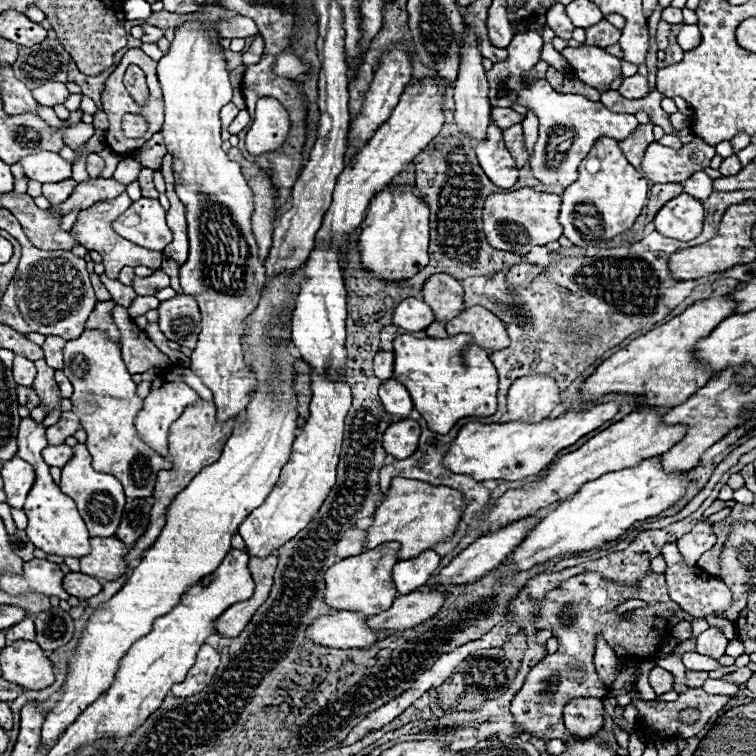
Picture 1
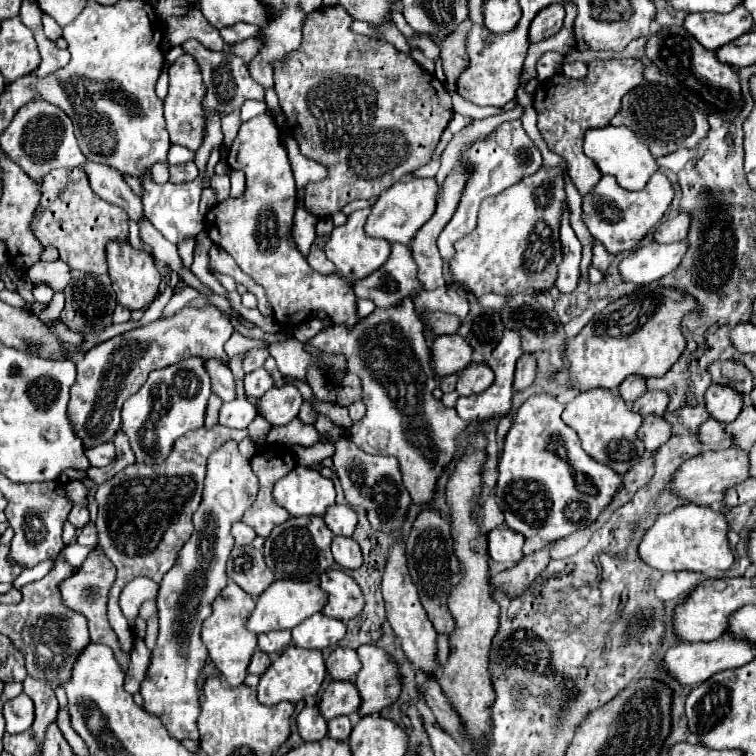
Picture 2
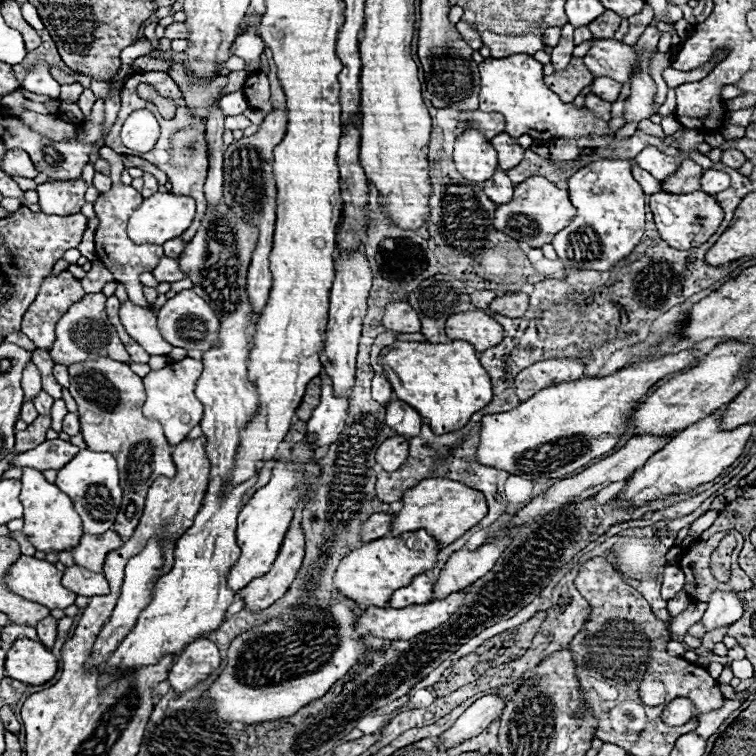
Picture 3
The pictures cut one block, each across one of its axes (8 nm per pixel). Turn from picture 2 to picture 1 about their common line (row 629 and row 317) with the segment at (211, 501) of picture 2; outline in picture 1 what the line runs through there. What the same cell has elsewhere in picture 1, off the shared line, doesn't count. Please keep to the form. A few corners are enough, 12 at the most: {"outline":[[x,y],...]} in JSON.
{"outline":[[188,294],[160,302],[166,338],[194,350],[200,310]]}

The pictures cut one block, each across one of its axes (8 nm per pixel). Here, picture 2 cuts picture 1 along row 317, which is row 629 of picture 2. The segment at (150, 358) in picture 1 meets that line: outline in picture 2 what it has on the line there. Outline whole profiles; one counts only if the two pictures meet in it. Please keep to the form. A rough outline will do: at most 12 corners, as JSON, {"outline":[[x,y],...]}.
{"outline":[[247,429],[178,438],[160,466],[134,462],[98,486],[98,548],[116,568],[108,620],[138,576],[156,584],[194,532],[206,460]]}

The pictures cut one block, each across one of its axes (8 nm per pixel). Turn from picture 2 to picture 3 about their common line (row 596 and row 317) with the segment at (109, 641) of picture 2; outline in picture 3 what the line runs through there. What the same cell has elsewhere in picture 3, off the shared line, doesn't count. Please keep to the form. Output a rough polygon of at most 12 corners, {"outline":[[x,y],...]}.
{"outline":[[86,294],[56,324],[50,354],[70,366],[96,356],[130,362],[106,316]]}

